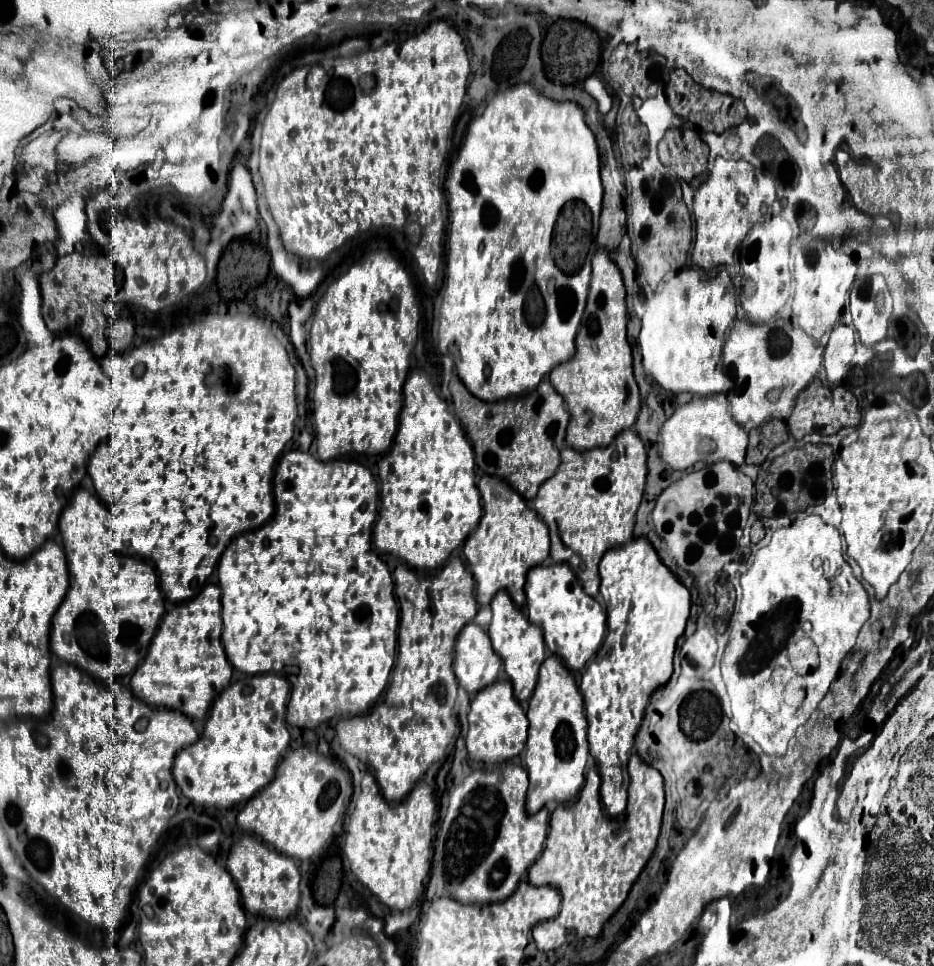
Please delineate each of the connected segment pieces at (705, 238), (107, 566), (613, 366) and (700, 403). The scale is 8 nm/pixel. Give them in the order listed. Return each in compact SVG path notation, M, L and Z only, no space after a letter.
M718 157L708 179L700 185L700 189L694 191L696 241L692 249L692 261L704 271L730 265L734 251L740 247L752 225L774 213L774 203L778 203L778 195L770 177L758 169L752 169L744 161L728 161Z
M78 489L70 501L70 505L64 509L60 517L60 533L62 533L62 545L66 553L68 563L68 575L70 575L70 587L68 593L54 613L52 619L52 633L50 633L50 647L52 653L56 653L60 659L76 665L78 669L84 669L86 673L92 673L92 677L112 683L116 677L128 675L144 661L148 653L148 645L160 625L160 617L164 615L164 597L158 585L156 571L150 563L116 555L110 551L110 547L102 545L98 533L106 531L110 519L108 507L100 501L100 497Z
M596 249L588 303L576 337L576 355L550 373L550 383L564 397L570 415L566 445L576 451L610 445L618 433L634 425L640 413L640 393L632 375L632 349L626 339L626 321L626 291L620 271L606 251Z
M726 393L712 397L694 397L690 403L680 405L662 425L658 435L658 451L662 459L676 471L684 471L698 461L708 465L714 465L716 461L730 461L740 467L746 457L746 447L748 433L732 419Z

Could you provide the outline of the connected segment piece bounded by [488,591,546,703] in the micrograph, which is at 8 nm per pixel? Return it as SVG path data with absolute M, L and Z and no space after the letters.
M506 591L496 593L496 597L490 603L490 609L492 609L492 621L490 621L490 627L488 627L490 641L494 645L496 655L504 663L504 671L510 677L516 699L520 703L524 703L534 693L534 687L536 687L536 681L538 681L538 669L540 669L540 665L542 665L542 661L546 657L542 629L536 629L536 625L528 623L528 619L512 603L512 599L508 597Z

